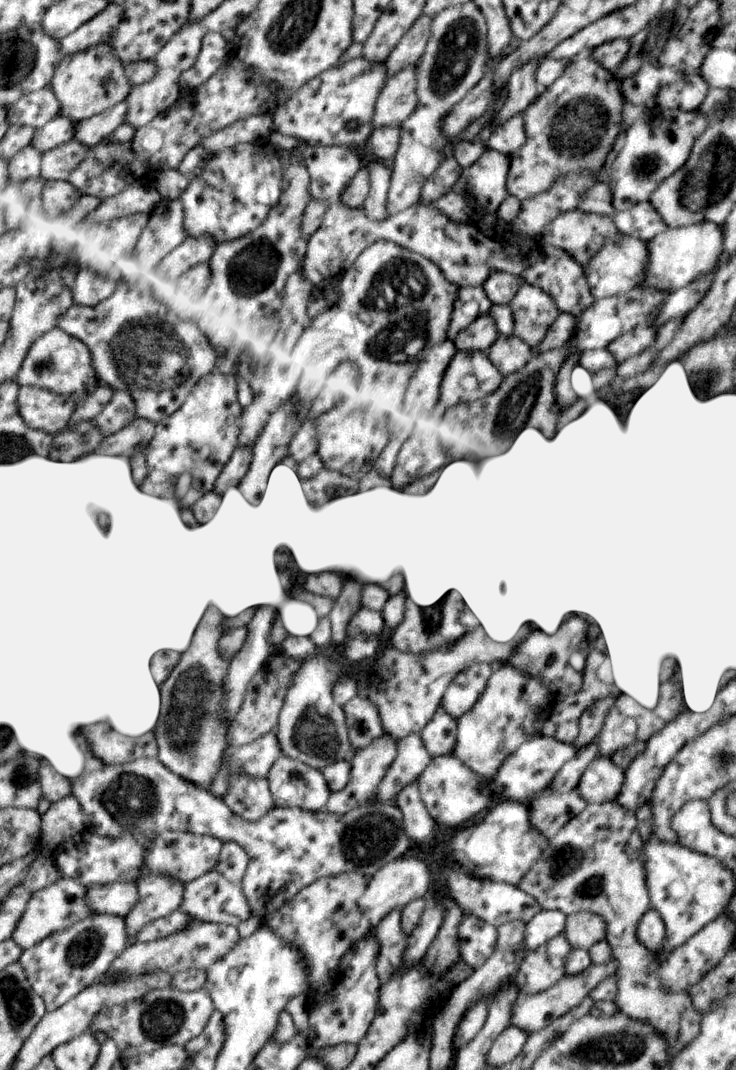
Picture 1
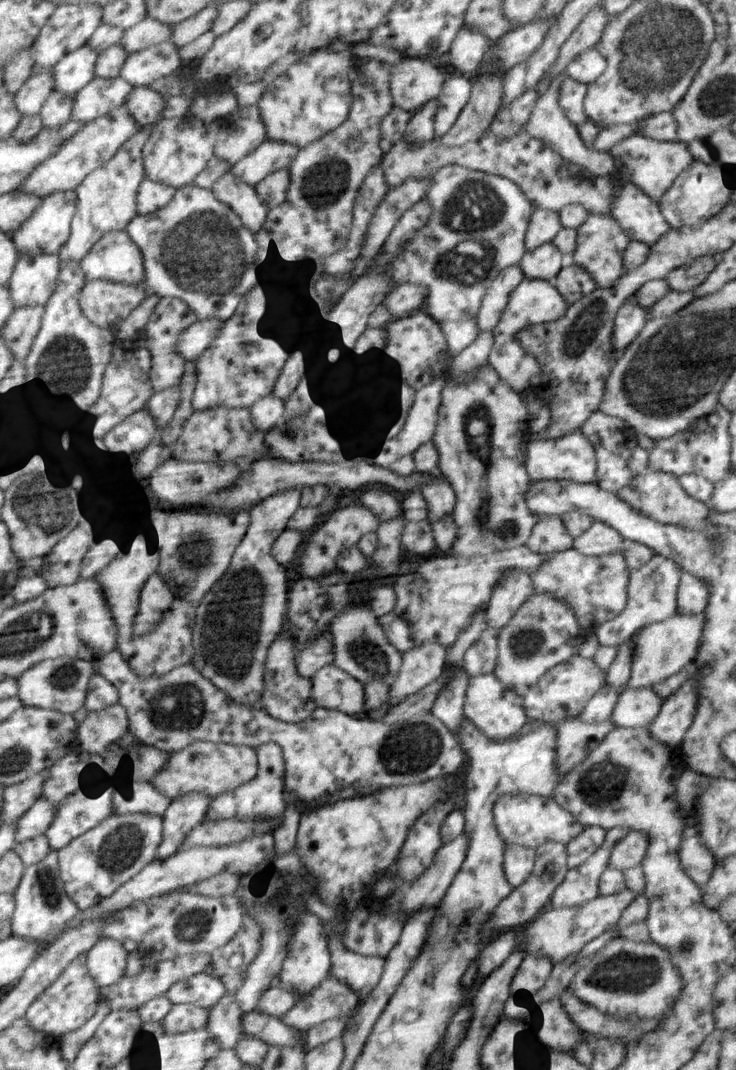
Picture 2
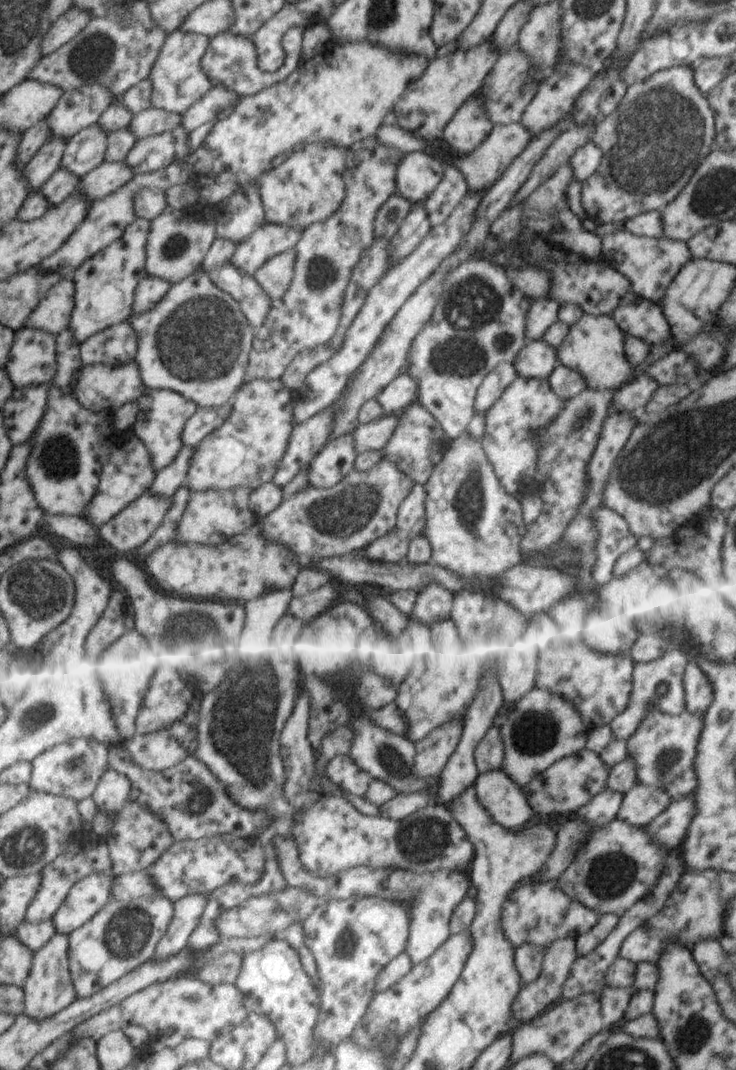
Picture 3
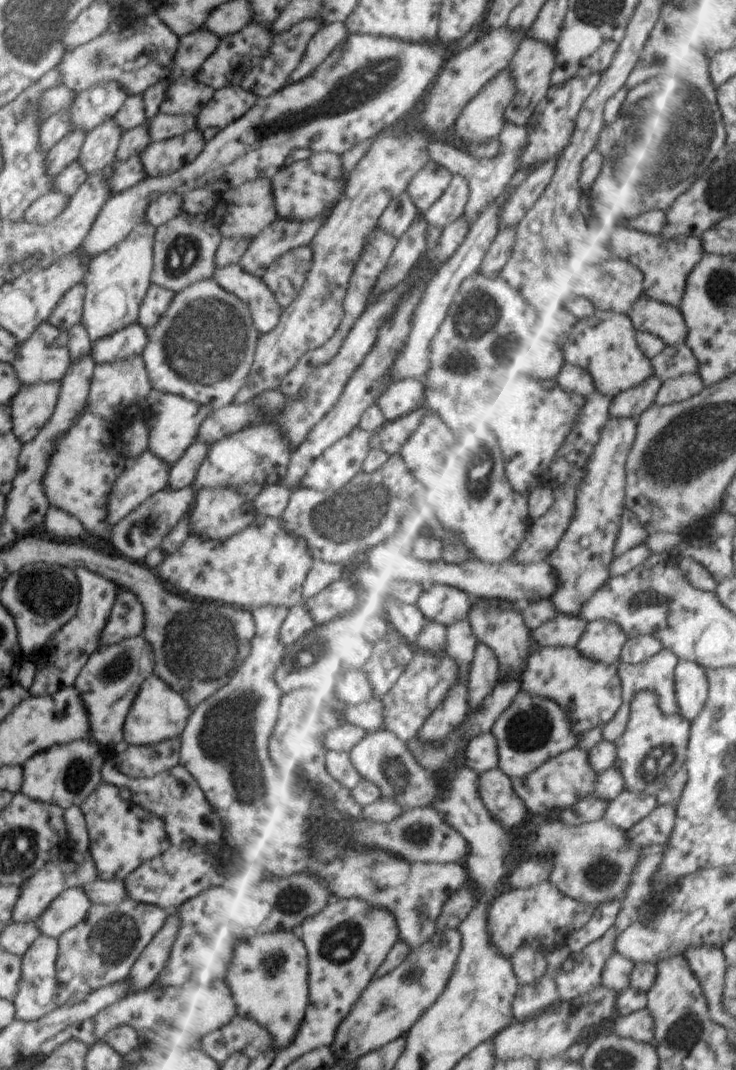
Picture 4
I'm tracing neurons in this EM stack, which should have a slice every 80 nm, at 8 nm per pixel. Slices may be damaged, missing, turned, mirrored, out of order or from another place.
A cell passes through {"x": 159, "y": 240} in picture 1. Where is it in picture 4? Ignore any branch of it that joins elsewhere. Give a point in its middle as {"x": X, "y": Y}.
{"x": 247, "y": 209}

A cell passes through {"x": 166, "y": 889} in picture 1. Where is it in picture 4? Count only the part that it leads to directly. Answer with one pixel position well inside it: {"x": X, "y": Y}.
{"x": 148, "y": 967}

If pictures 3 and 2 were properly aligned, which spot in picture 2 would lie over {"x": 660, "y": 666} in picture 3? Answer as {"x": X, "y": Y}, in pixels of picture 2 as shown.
{"x": 649, "y": 575}

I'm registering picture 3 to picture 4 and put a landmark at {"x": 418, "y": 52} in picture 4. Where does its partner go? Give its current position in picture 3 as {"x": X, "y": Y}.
{"x": 412, "y": 47}

